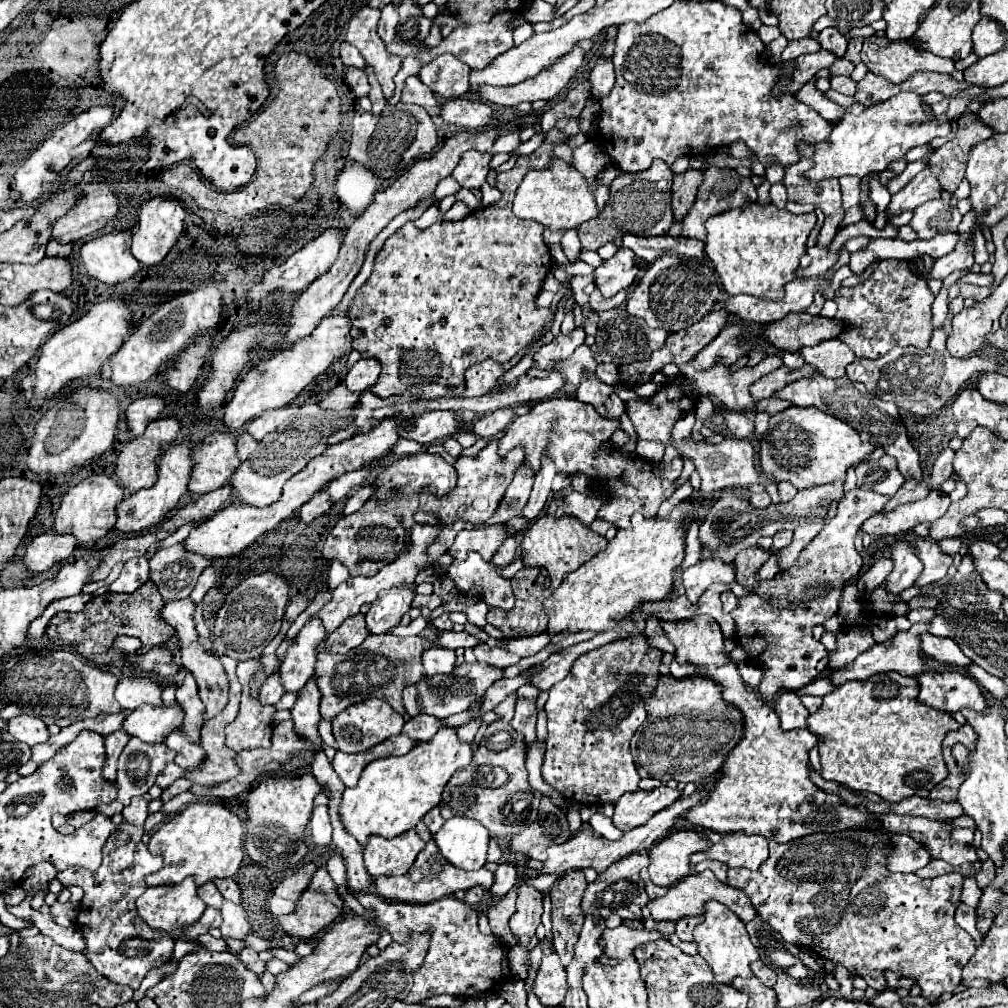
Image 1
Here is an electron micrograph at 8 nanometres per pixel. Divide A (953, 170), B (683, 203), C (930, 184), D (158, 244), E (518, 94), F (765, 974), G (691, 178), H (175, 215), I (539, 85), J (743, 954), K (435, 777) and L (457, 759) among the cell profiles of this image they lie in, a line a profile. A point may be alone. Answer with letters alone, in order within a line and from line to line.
A
B G
C
D H
E I
F
J
K L

